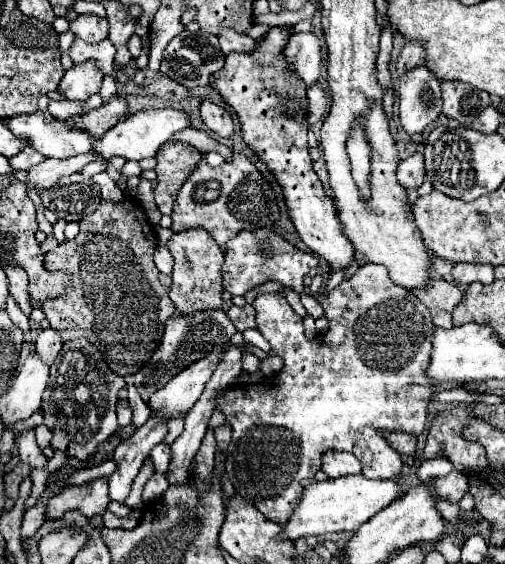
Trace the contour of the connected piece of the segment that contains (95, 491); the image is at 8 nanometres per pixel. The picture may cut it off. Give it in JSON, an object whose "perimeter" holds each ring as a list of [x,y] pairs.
{"perimeter":[[[99,477],[83,485],[69,485],[47,503],[47,519],[59,519],[67,509],[79,509],[89,519],[103,515],[111,501],[107,491],[107,477]]]}

